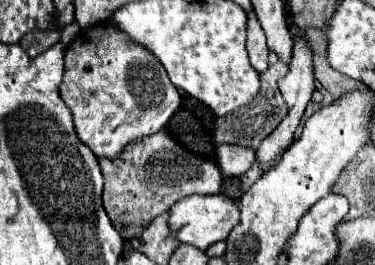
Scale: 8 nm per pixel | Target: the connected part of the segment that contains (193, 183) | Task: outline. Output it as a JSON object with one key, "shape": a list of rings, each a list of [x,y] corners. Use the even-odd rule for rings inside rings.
{"shape":[[[157,131],[141,143],[131,143],[123,155],[115,159],[99,159],[103,171],[103,207],[125,241],[135,239],[161,213],[187,195],[215,195],[221,191],[219,167],[203,157],[197,157],[177,145],[169,133]]]}

